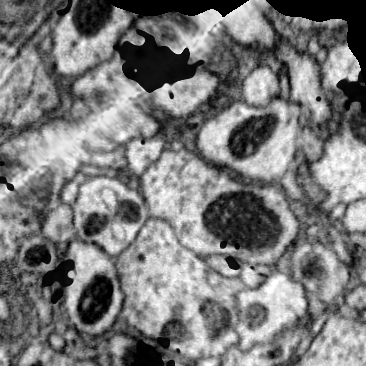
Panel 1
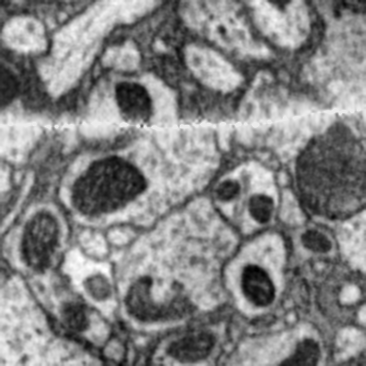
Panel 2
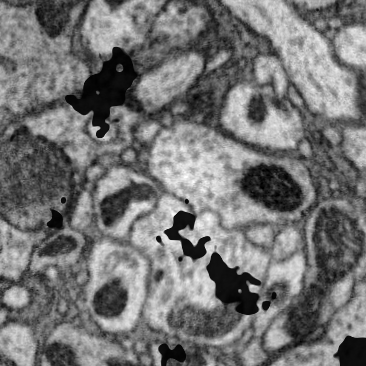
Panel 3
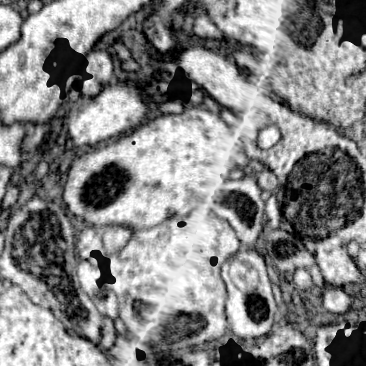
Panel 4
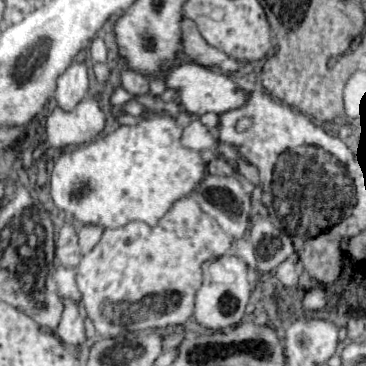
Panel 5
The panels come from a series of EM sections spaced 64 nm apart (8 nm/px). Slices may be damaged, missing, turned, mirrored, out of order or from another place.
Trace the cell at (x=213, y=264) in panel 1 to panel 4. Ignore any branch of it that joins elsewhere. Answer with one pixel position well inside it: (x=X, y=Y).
(x=115, y=238)

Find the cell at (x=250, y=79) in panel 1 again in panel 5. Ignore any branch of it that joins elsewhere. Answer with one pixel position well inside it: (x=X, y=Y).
(x=71, y=86)

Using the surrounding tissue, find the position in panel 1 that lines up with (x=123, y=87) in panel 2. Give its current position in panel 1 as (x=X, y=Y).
(x=262, y=124)

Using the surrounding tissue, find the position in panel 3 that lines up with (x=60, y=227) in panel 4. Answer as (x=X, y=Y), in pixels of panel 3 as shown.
(x=316, y=222)

